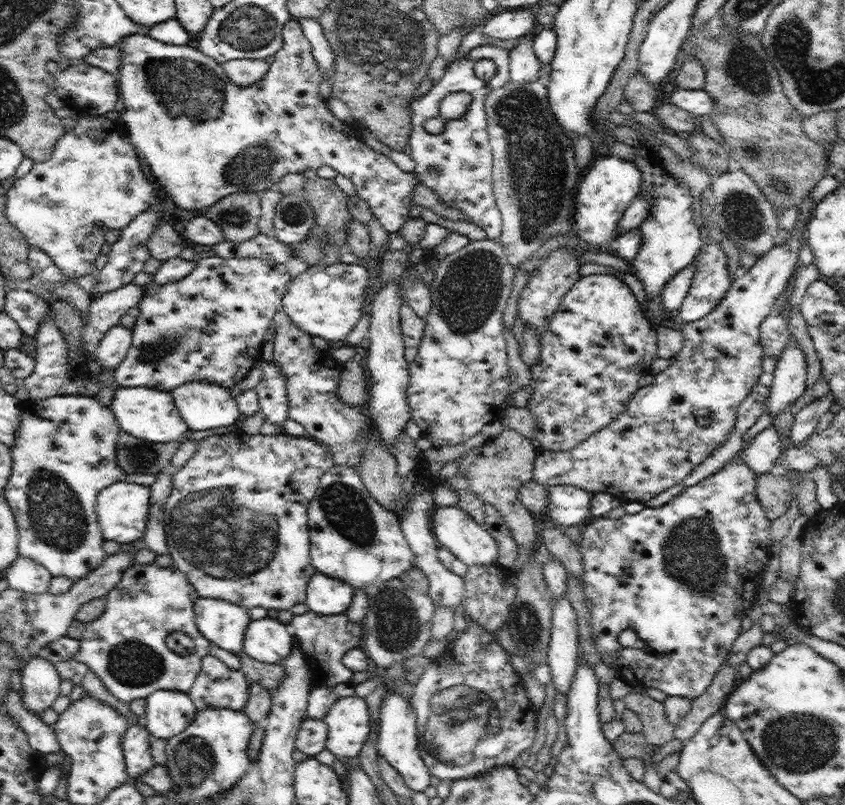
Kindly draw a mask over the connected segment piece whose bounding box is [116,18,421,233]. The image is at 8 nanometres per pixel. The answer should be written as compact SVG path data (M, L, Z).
M291 18L283 28L283 45L281 46L280 50L277 50L277 53L274 55L274 61L272 62L271 65L269 65L269 71L258 81L255 82L254 84L251 84L250 86L238 86L234 84L228 77L227 74L225 73L225 70L222 68L221 64L218 64L213 58L210 58L209 56L206 56L204 53L201 52L200 49L194 48L190 45L172 45L168 44L166 42L160 42L159 40L156 40L155 38L152 38L147 31L143 32L138 32L134 34L129 34L122 42L119 42L118 45L123 52L121 52L122 57L122 62L121 62L121 67L119 70L119 74L117 76L117 87L119 90L119 96L120 98L122 97L122 102L124 103L124 110L123 113L121 113L120 117L120 124L122 127L125 129L126 134L129 135L130 140L132 144L136 147L136 150L138 153L142 154L142 158L146 160L146 162L149 164L151 168L151 172L153 173L153 176L155 177L156 182L158 182L159 186L162 186L164 189L164 192L167 193L170 198L172 198L174 204L178 206L182 210L193 210L195 212L198 211L206 211L208 208L210 208L212 205L215 205L221 198L227 197L229 194L234 194L234 193L258 193L270 189L270 188L275 188L277 186L277 182L279 182L282 177L285 174L288 174L288 172L292 173L304 173L305 171L309 169L316 169L319 166L324 166L328 165L334 168L336 170L337 174L343 174L346 176L346 178L349 178L354 186L355 186L355 191L358 197L362 198L362 200L365 200L368 202L368 206L370 206L370 210L373 212L373 216L379 220L380 224L388 230L389 233L392 232L400 232L402 226L408 222L408 219L410 218L410 208L414 204L414 201L412 200L414 194L414 187L416 184L420 183L421 180L417 177L417 174L412 171L412 172L405 172L404 170L401 170L391 159L388 159L386 156L380 154L378 151L373 151L368 145L364 143L364 139L362 137L362 134L359 133L359 131L353 131L351 124L344 122L343 120L340 120L339 118L336 118L335 114L332 114L330 109L328 109L328 102L327 99L324 98L320 93L319 93L319 84L321 83L321 80L323 79L323 72L320 70L319 66L317 65L316 59L313 57L312 54L312 47L311 47L311 42L304 36L301 24L299 23L298 20Z

